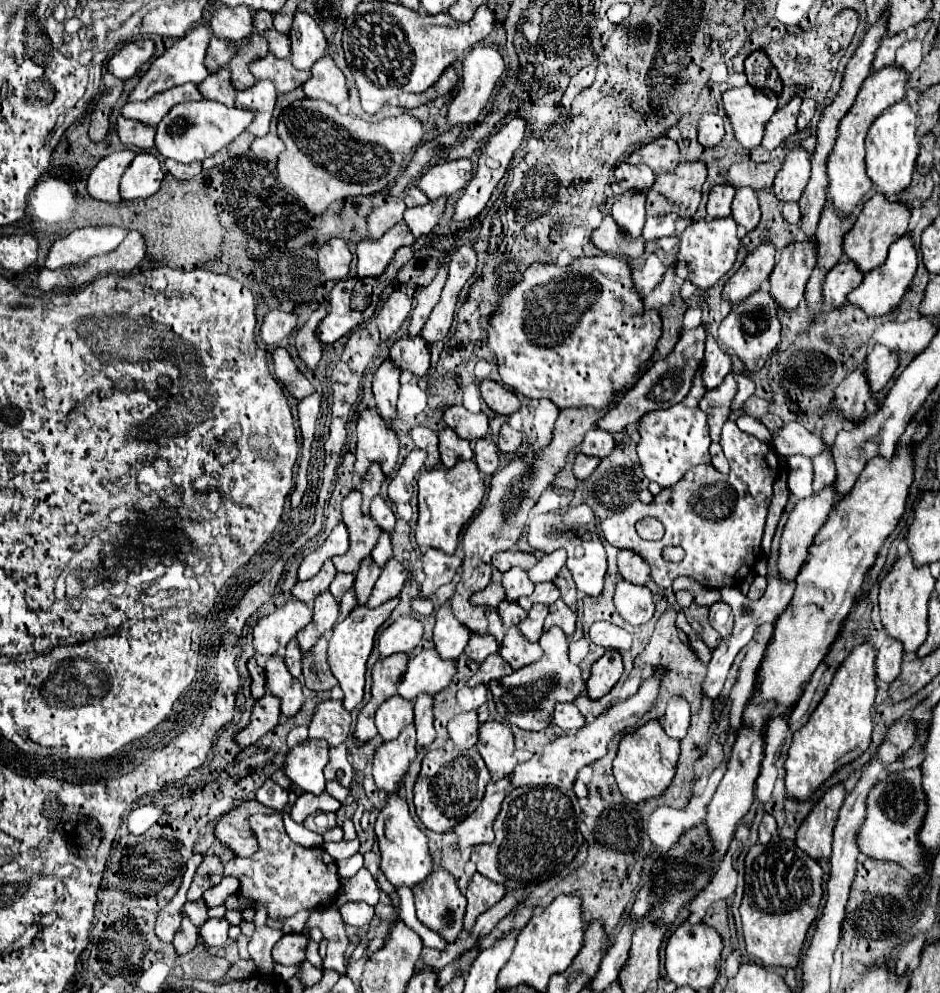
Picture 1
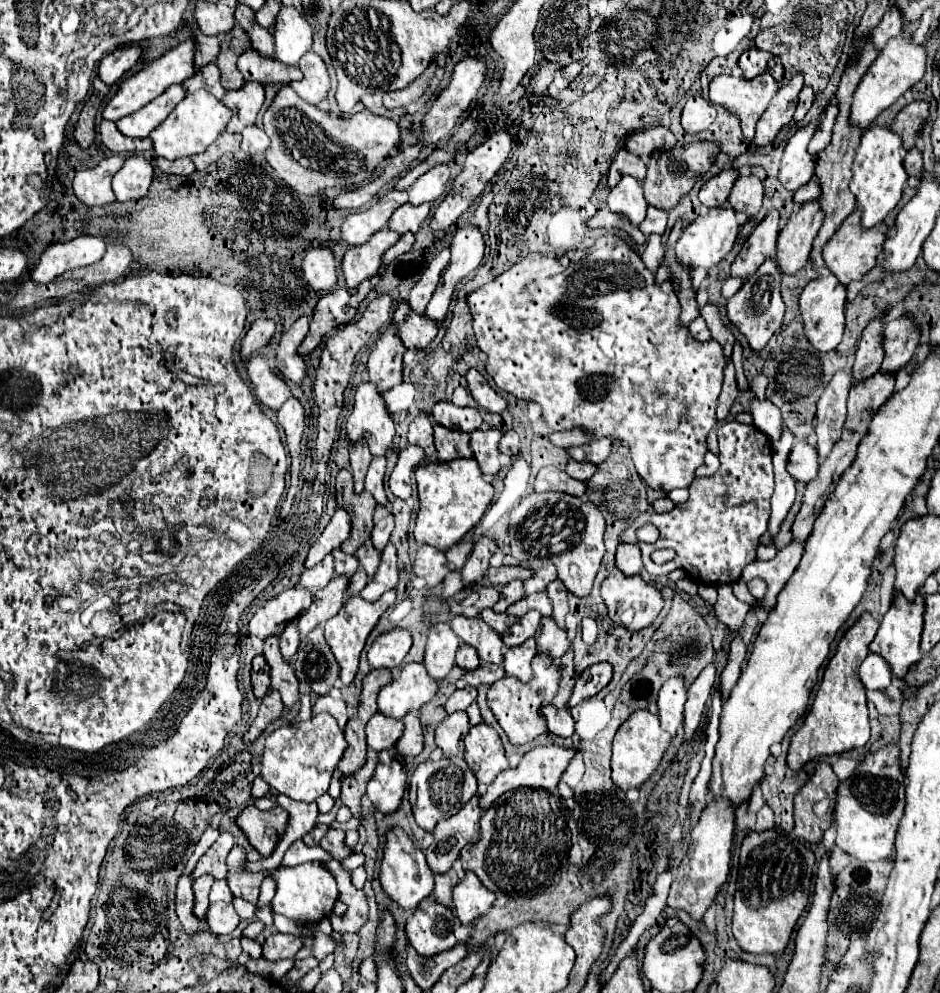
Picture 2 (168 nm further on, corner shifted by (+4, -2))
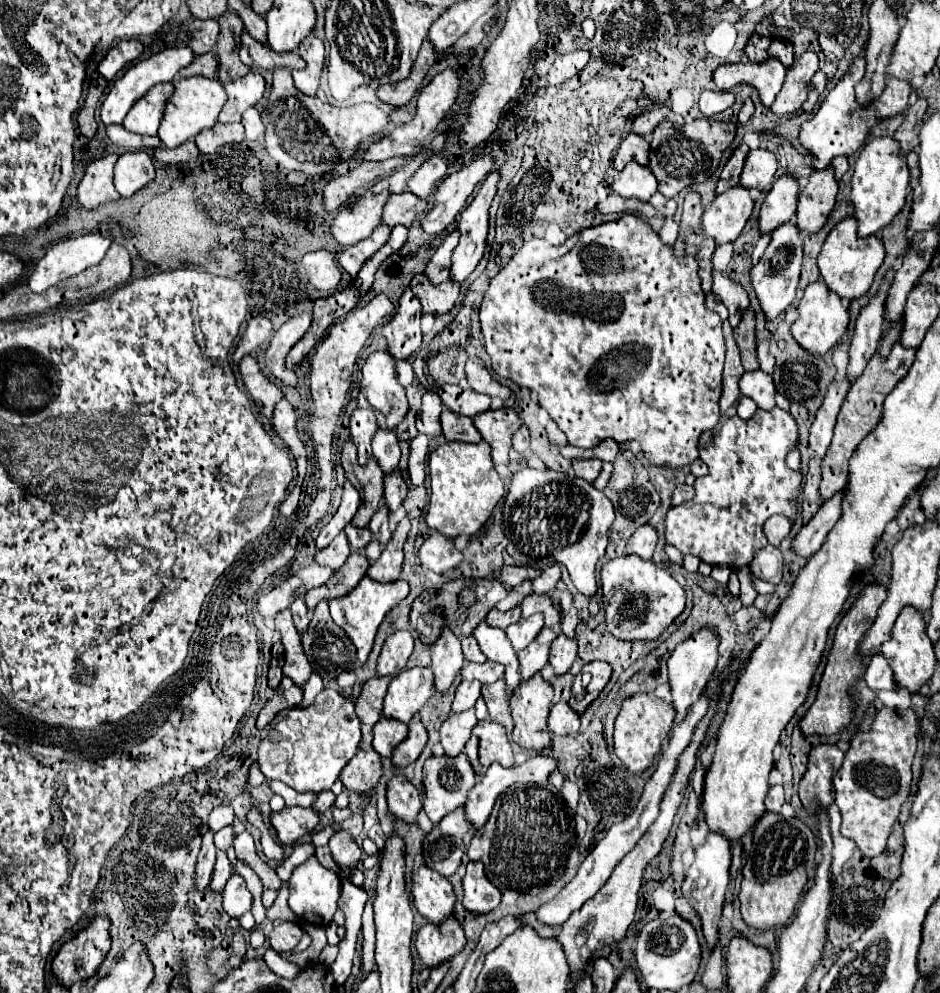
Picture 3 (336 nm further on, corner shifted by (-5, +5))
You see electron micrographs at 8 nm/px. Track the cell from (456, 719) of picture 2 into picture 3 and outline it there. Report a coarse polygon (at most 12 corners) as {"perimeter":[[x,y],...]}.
{"perimeter":[[473,708],[449,714],[441,724],[441,746],[457,756],[477,718]]}

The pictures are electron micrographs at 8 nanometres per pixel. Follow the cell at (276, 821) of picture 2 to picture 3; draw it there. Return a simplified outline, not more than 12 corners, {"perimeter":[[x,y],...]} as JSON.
{"perimeter":[[311,808],[271,812],[283,846],[313,832],[319,818]]}

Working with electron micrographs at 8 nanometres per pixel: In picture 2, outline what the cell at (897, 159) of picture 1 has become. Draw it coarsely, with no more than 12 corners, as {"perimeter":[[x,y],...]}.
{"perimeter":[[864,131],[850,191],[870,229],[898,205],[906,185],[902,139]]}

